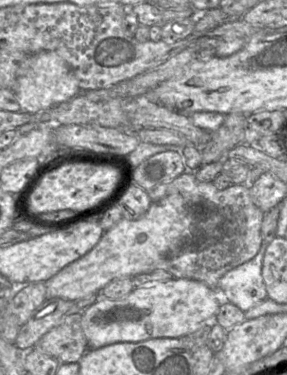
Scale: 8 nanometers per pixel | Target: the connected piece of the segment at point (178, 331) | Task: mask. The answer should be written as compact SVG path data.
M173 278L134 288L121 299L98 299L82 312L81 326L89 349L154 338L179 339L215 321L219 307L217 288L212 289L200 281Z

